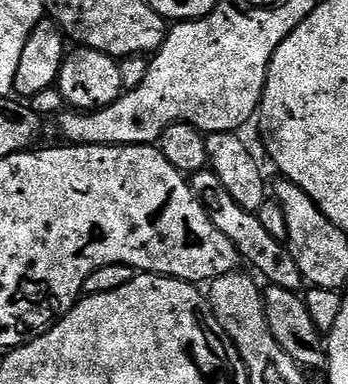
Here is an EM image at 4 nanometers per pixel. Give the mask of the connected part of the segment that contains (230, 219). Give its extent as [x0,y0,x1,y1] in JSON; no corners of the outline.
[191,168,306,291]

